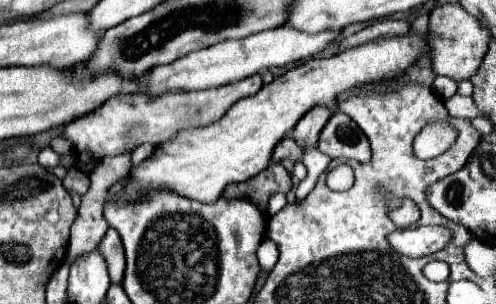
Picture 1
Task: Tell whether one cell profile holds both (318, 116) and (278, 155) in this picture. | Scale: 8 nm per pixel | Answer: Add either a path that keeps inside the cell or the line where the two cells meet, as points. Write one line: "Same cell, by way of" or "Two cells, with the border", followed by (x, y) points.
Two cells, with the border (291, 134), (294, 140), (300, 143), (303, 147)

